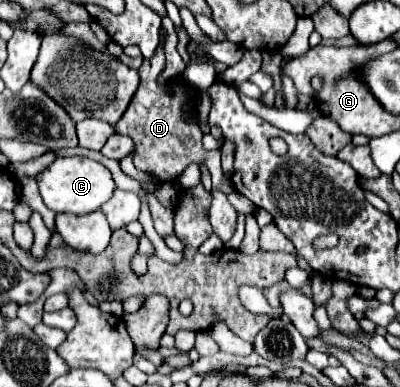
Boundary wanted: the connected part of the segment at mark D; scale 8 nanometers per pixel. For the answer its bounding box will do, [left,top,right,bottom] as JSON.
[114,29,234,195]

